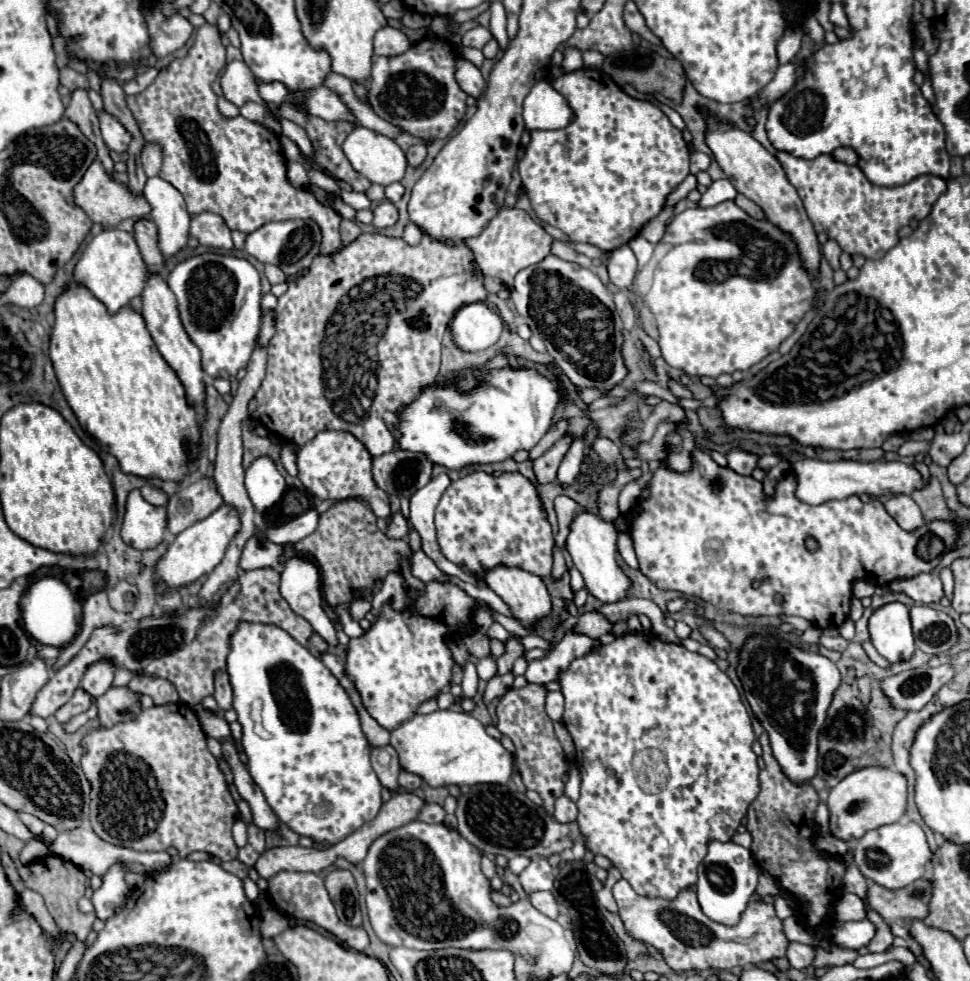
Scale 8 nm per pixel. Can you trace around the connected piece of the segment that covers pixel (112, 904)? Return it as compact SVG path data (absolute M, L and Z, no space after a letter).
M116 863L104 873L102 887L96 889L92 895L96 917L106 921L108 917L116 915L116 911L124 907L126 897L128 897L128 885L124 881L124 871L122 865Z

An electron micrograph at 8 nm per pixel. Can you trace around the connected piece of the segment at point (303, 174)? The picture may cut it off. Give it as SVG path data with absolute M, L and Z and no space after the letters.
M300 163L287 164L287 178L295 187L303 187L309 183L307 171Z

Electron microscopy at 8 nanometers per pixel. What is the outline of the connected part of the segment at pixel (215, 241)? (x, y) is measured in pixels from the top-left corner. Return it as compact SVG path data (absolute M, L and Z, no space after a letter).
M200 213L190 223L190 235L200 241L200 245L210 249L226 249L232 251L234 243L230 237L230 229L214 213Z

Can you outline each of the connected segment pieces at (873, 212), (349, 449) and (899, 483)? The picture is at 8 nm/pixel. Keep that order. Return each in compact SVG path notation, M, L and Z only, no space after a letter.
M778 151L776 159L786 171L788 181L796 187L804 209L808 209L808 217L816 229L816 233L826 233L828 239L836 241L840 249L848 255L864 255L866 259L882 259L888 249L892 249L900 237L898 229L908 225L912 219L926 219L936 203L938 195L942 195L948 185L942 177L936 175L920 175L906 185L900 187L884 187L884 193L874 199L872 185L860 167L850 167L846 163L836 161L832 155L820 155L812 161L788 155L786 151Z
M320 431L310 439L298 453L298 479L302 485L320 501L364 501L372 507L376 517L388 517L390 501L388 495L376 485L372 477L372 455L366 445L348 431Z
M802 459L798 463L792 463L790 471L798 477L796 497L810 505L820 505L830 499L846 499L850 495L862 495L862 493L870 497L898 495L898 493L912 495L914 491L928 485L928 479L924 479L914 465L906 465L902 461L872 461L872 463L832 461L830 463L820 459Z

